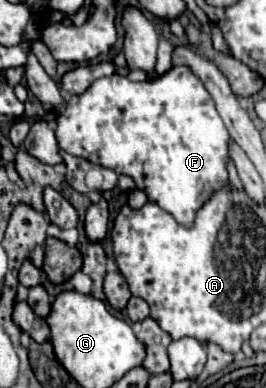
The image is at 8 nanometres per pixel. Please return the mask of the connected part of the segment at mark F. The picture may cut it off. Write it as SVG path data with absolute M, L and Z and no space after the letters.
M173 66L169 72L149 82L131 82L117 74L95 80L85 94L71 96L63 112L57 114L55 136L65 152L111 168L117 174L131 176L135 186L143 190L151 202L157 202L185 226L193 224L195 212L207 202L213 190L227 182L225 158L229 132L219 118L207 88L193 76L193 70L185 66Z

